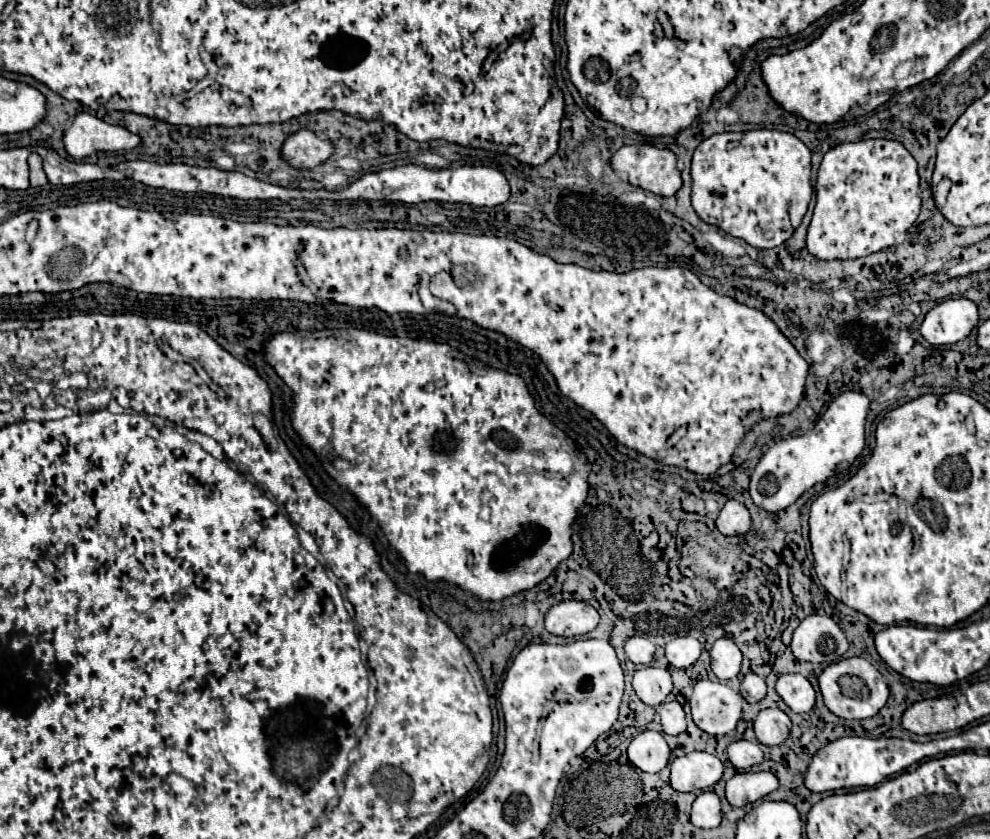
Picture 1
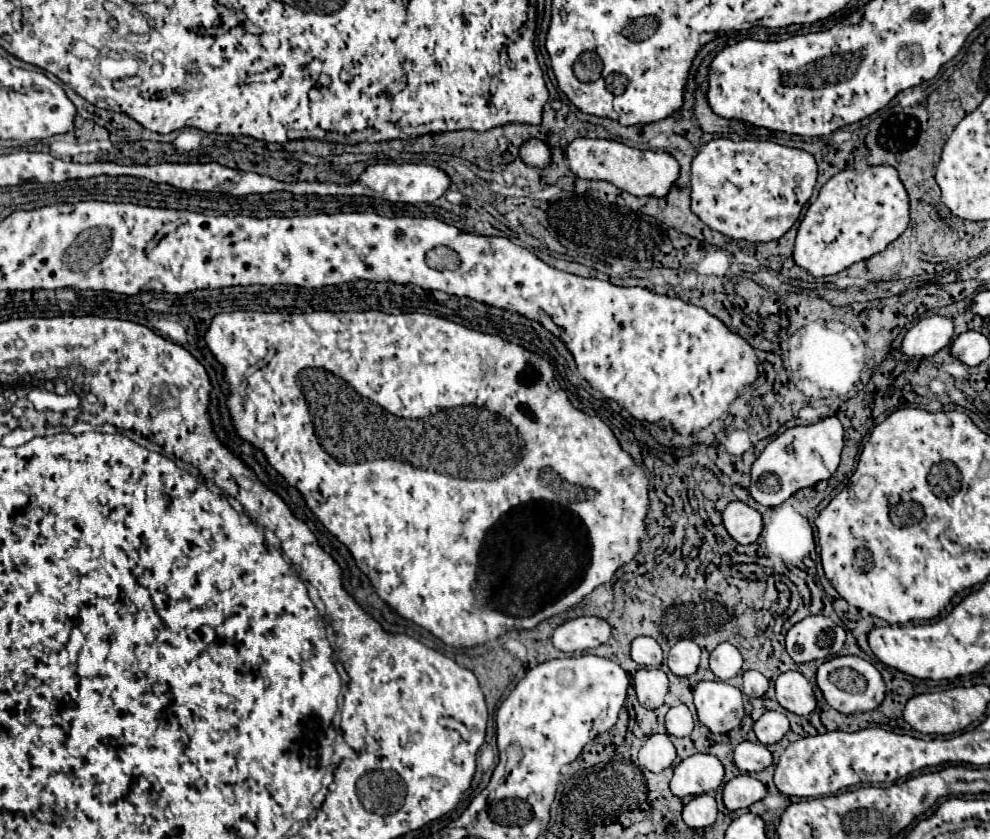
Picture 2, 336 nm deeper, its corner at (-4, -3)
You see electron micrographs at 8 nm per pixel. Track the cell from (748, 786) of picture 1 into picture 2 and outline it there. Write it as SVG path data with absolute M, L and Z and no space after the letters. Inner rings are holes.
M739 775L727 781L723 787L723 803L729 811L747 809L755 801L761 801L765 795L767 795L765 785L751 775Z

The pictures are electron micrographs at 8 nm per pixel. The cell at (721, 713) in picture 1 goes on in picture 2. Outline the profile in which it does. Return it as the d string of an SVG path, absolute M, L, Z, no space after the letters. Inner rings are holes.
M701 681L695 687L695 707L699 723L711 733L729 733L745 715L741 691L725 681Z

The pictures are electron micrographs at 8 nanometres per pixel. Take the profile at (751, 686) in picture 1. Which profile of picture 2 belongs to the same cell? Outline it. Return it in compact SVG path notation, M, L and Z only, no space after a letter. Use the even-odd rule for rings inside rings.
M745 671L743 673L743 693L749 697L763 697L767 693L769 681L759 671Z

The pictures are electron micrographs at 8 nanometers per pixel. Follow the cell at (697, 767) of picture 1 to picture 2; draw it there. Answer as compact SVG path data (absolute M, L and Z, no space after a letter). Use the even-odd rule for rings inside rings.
M695 753L683 759L671 779L671 793L677 797L703 795L717 789L723 781L723 765L717 757Z

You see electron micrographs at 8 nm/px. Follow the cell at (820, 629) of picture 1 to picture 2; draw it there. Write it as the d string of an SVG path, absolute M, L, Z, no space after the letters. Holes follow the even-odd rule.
M811 615L795 623L785 637L785 649L795 663L825 661L839 653L845 631L823 615Z

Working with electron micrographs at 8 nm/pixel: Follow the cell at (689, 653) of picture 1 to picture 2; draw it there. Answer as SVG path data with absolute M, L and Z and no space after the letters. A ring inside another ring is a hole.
M683 639L683 641L679 641L679 643L675 643L671 647L667 665L669 665L673 675L689 677L689 675L693 675L697 671L699 657L701 657L701 649L693 641Z

